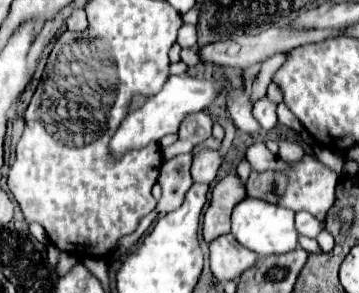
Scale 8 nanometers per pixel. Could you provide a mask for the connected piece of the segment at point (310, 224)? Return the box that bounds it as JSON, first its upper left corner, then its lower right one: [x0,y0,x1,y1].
[296,211,324,239]

